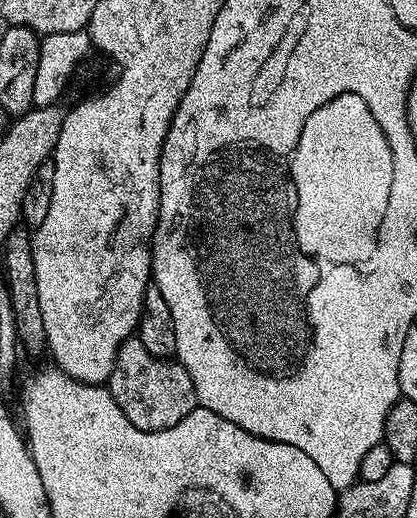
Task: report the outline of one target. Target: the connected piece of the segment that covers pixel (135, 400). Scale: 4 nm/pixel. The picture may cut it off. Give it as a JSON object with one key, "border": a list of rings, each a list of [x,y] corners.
{"border":[[[137,336],[129,337],[119,347],[108,388],[128,423],[140,431],[164,431],[176,427],[176,423],[198,405],[198,393],[192,387],[192,379],[185,367],[177,359],[148,355],[144,343],[140,343]]]}

